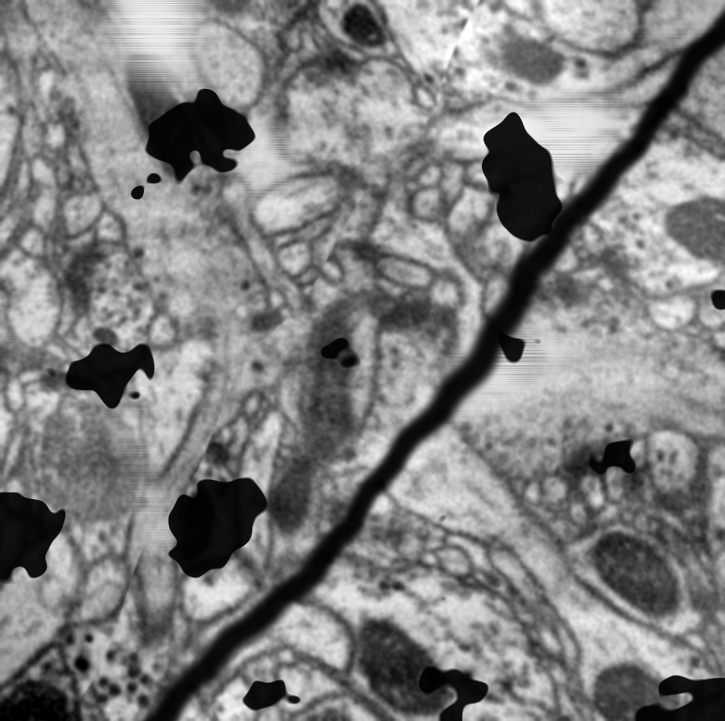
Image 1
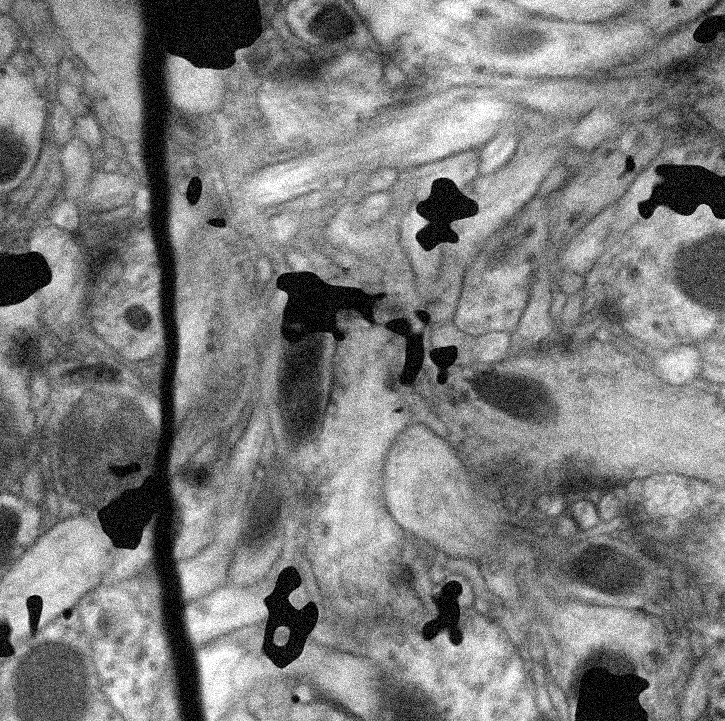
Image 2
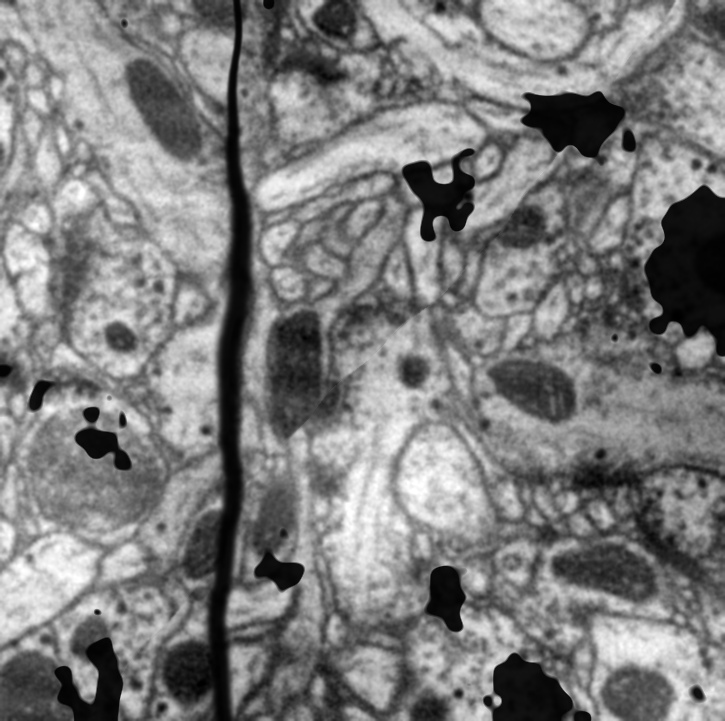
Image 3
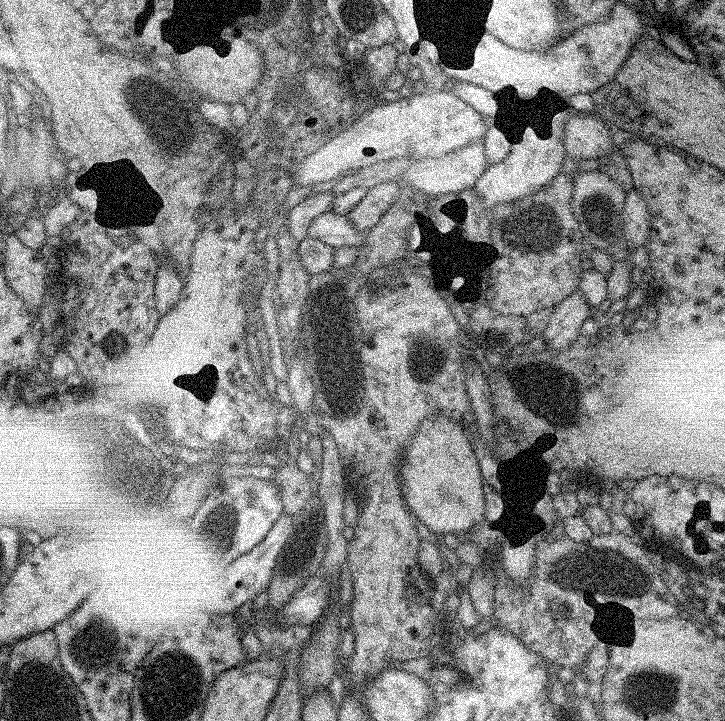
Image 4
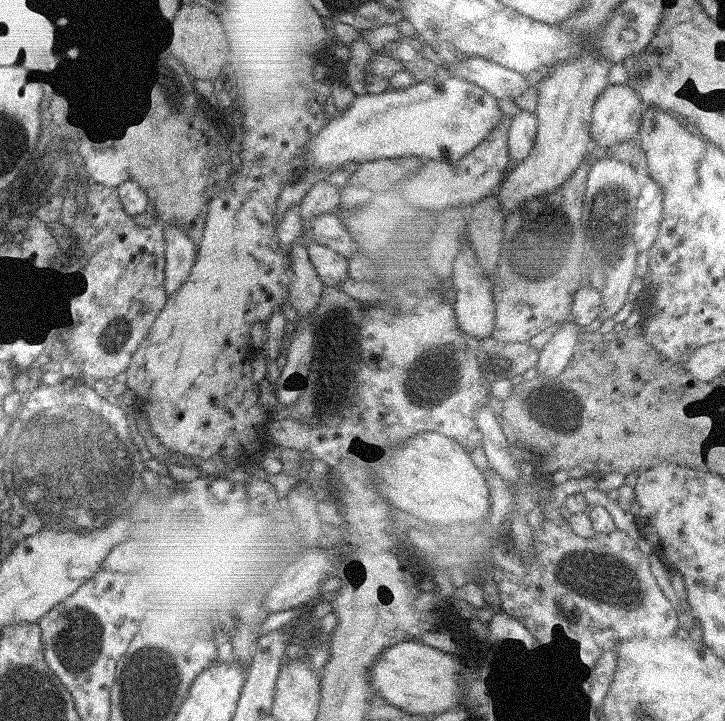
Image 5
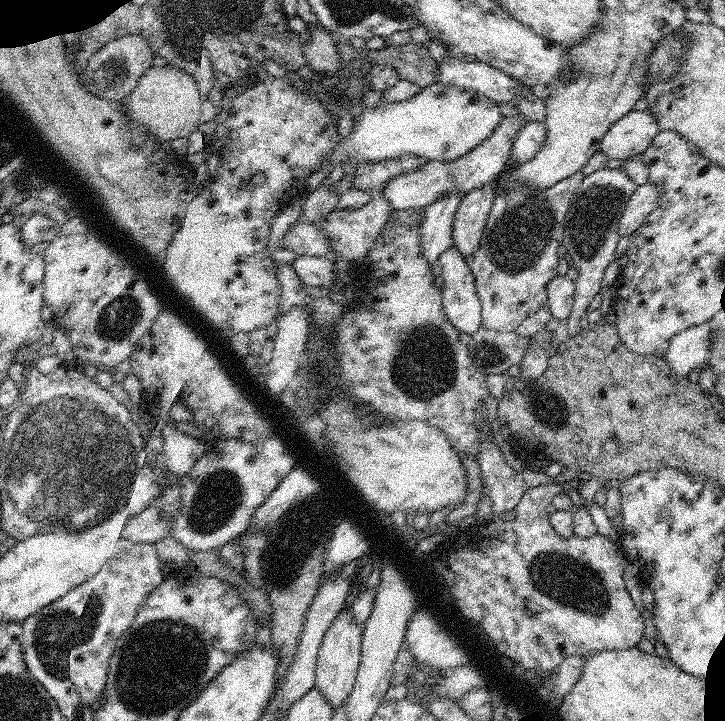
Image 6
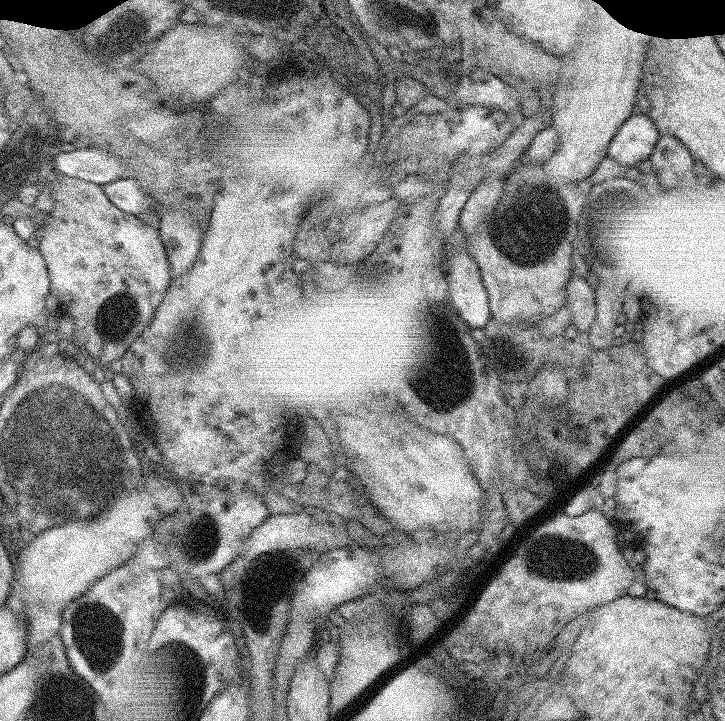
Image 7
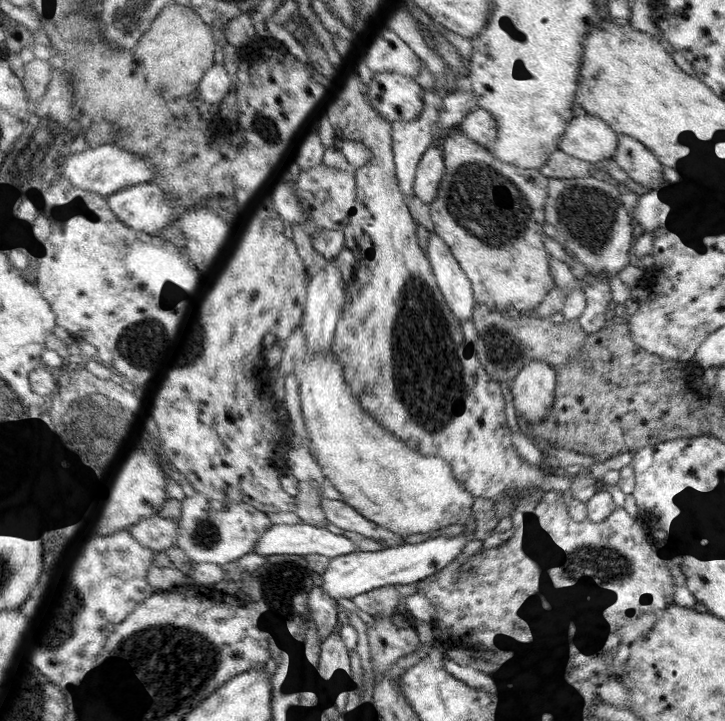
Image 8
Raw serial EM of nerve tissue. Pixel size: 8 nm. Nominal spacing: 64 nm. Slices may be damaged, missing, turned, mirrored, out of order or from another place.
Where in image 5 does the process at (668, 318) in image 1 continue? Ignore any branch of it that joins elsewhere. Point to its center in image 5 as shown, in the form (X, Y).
(712, 360)

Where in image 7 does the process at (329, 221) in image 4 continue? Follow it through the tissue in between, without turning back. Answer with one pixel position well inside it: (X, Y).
(314, 244)

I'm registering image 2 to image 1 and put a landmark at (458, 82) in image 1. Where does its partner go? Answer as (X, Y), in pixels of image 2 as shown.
(417, 77)

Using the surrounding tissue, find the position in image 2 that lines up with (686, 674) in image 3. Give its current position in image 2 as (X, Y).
(649, 655)

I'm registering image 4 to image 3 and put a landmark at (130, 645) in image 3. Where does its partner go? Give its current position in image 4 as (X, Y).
(131, 646)

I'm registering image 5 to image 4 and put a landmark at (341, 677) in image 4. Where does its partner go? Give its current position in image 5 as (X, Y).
(321, 658)

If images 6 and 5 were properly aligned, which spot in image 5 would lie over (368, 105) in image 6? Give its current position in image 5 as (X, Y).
(364, 94)

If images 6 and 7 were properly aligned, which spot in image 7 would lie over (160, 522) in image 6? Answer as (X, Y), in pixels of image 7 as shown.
(156, 553)

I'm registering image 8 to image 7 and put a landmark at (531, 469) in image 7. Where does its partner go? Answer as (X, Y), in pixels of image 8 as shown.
(522, 464)

